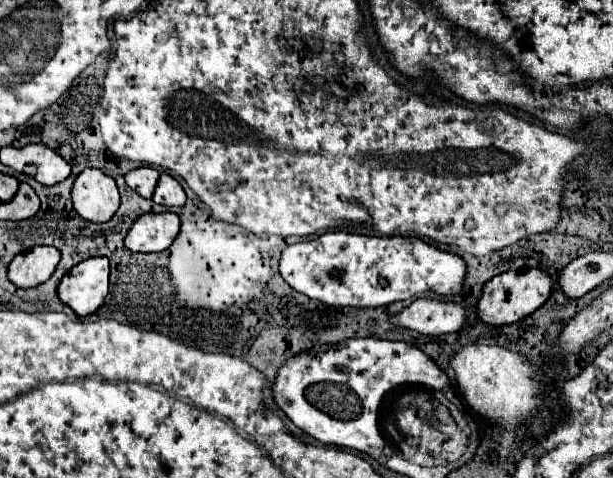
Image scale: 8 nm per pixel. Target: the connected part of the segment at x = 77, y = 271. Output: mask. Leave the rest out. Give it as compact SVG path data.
M95 256L73 266L73 270L63 276L57 294L61 302L65 302L79 318L83 318L103 306L107 290L109 260Z

